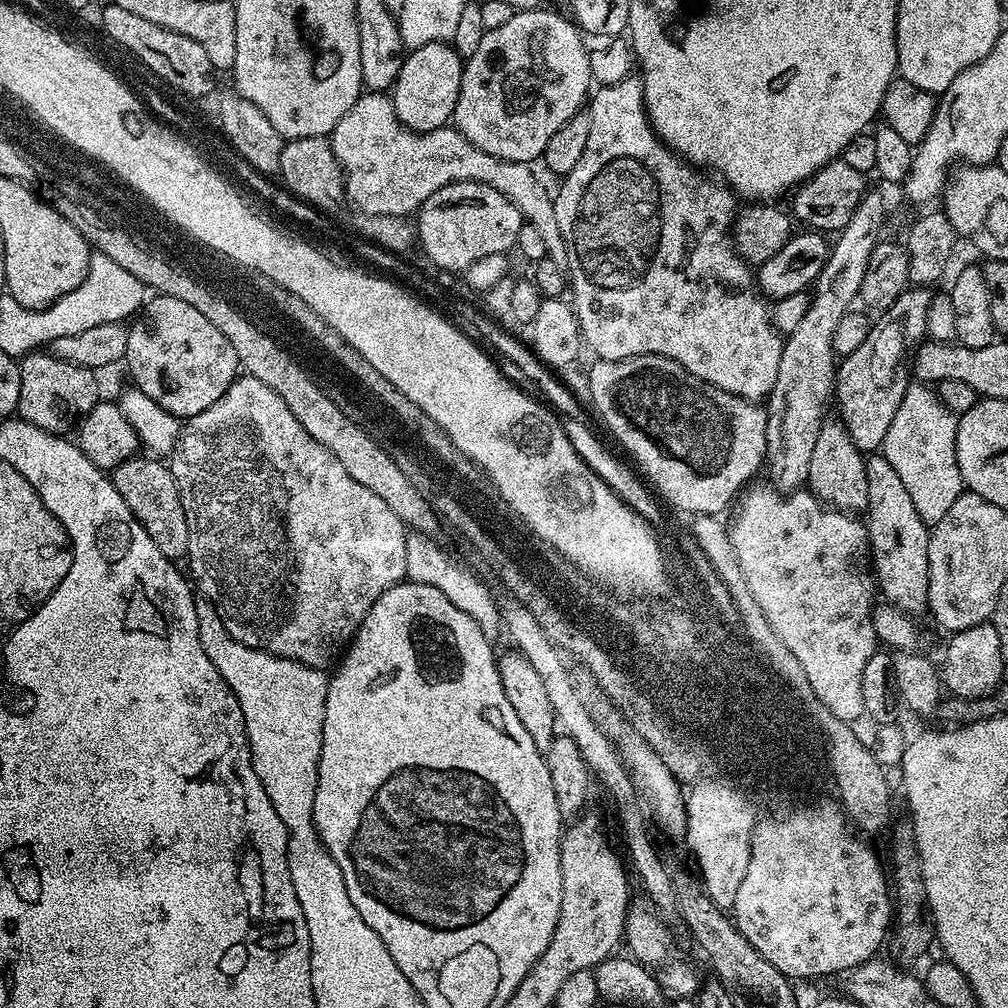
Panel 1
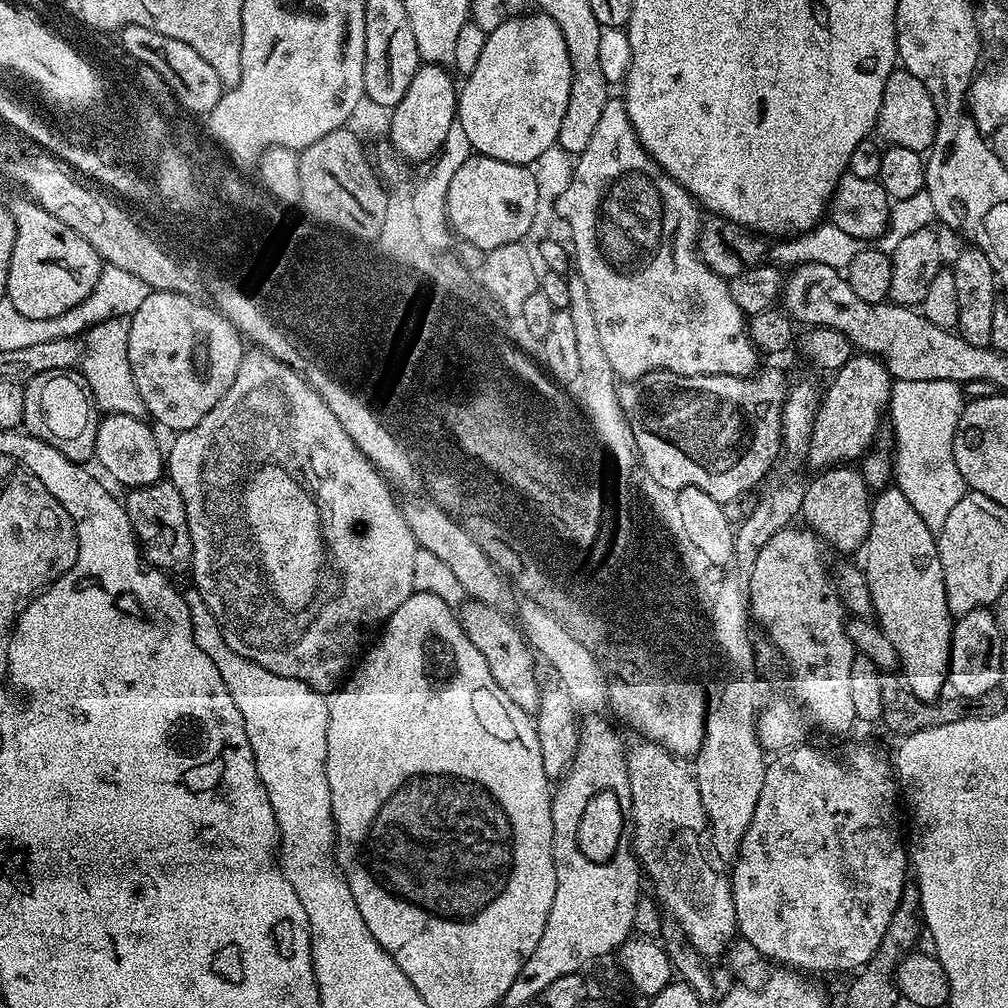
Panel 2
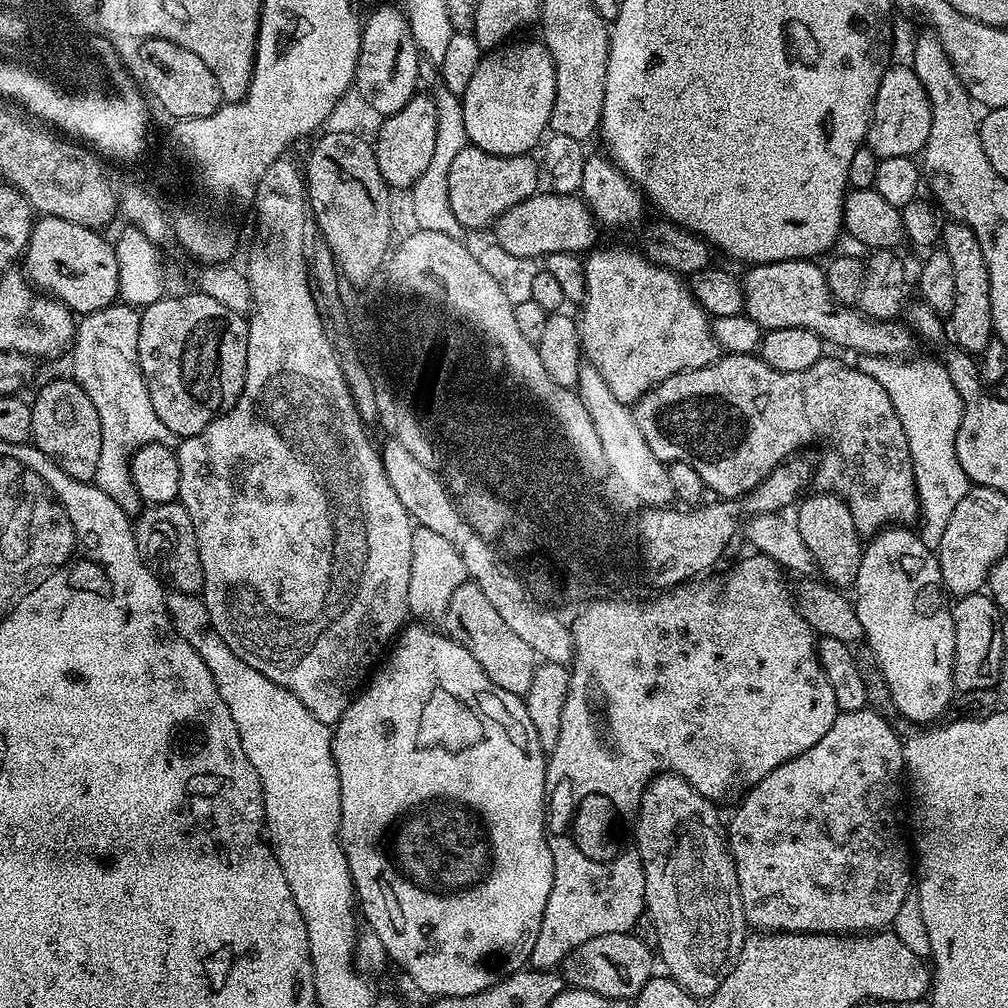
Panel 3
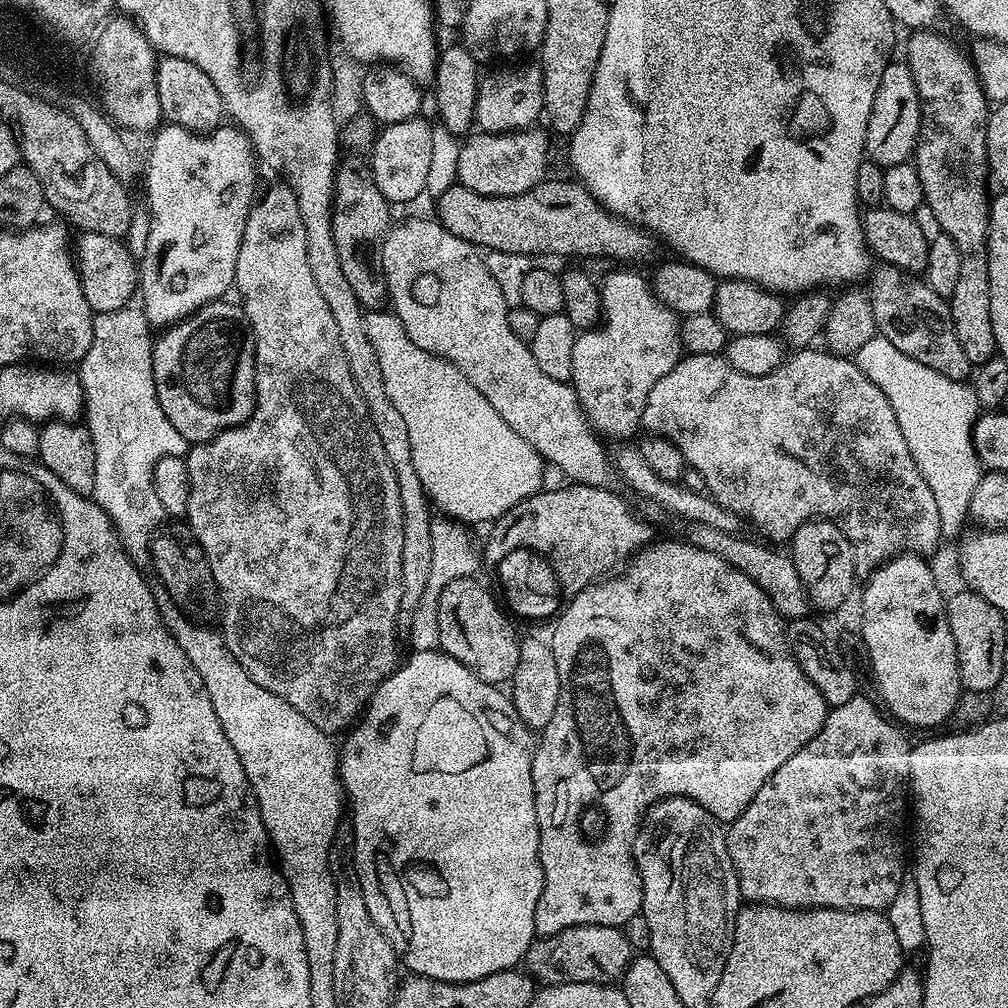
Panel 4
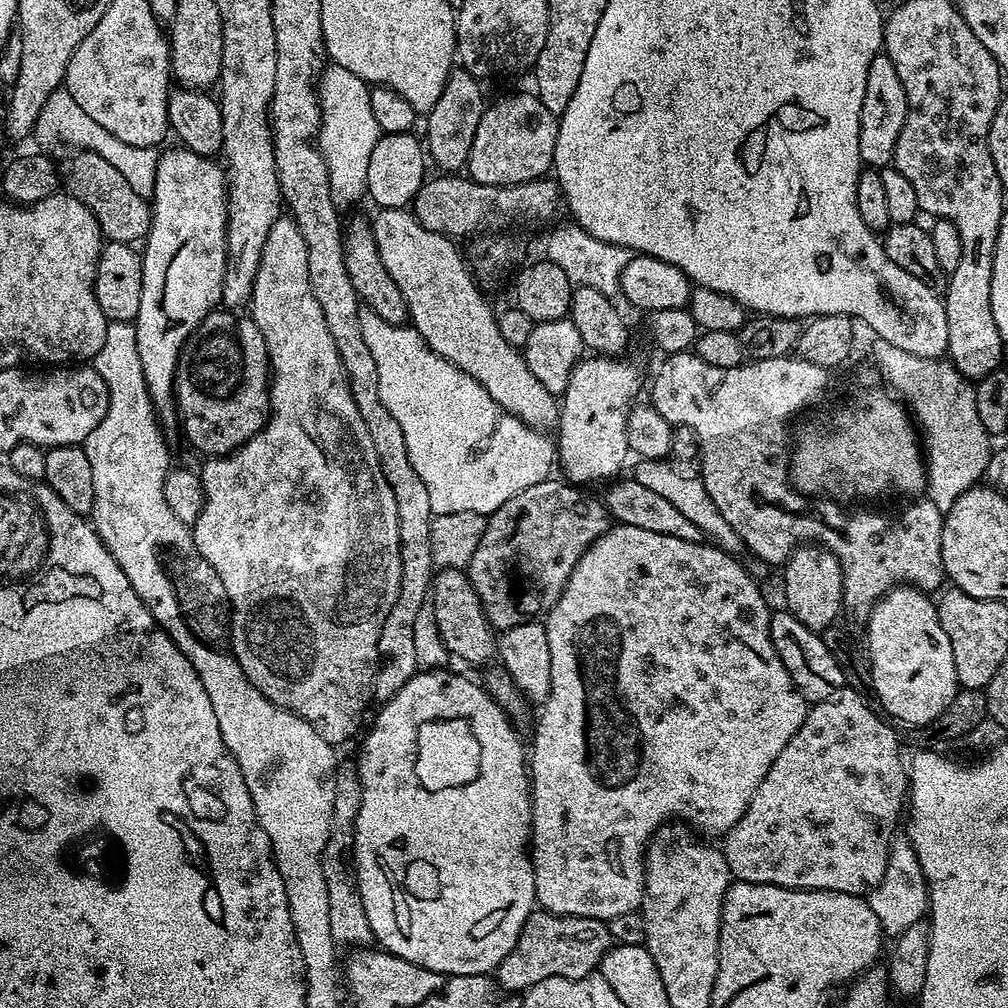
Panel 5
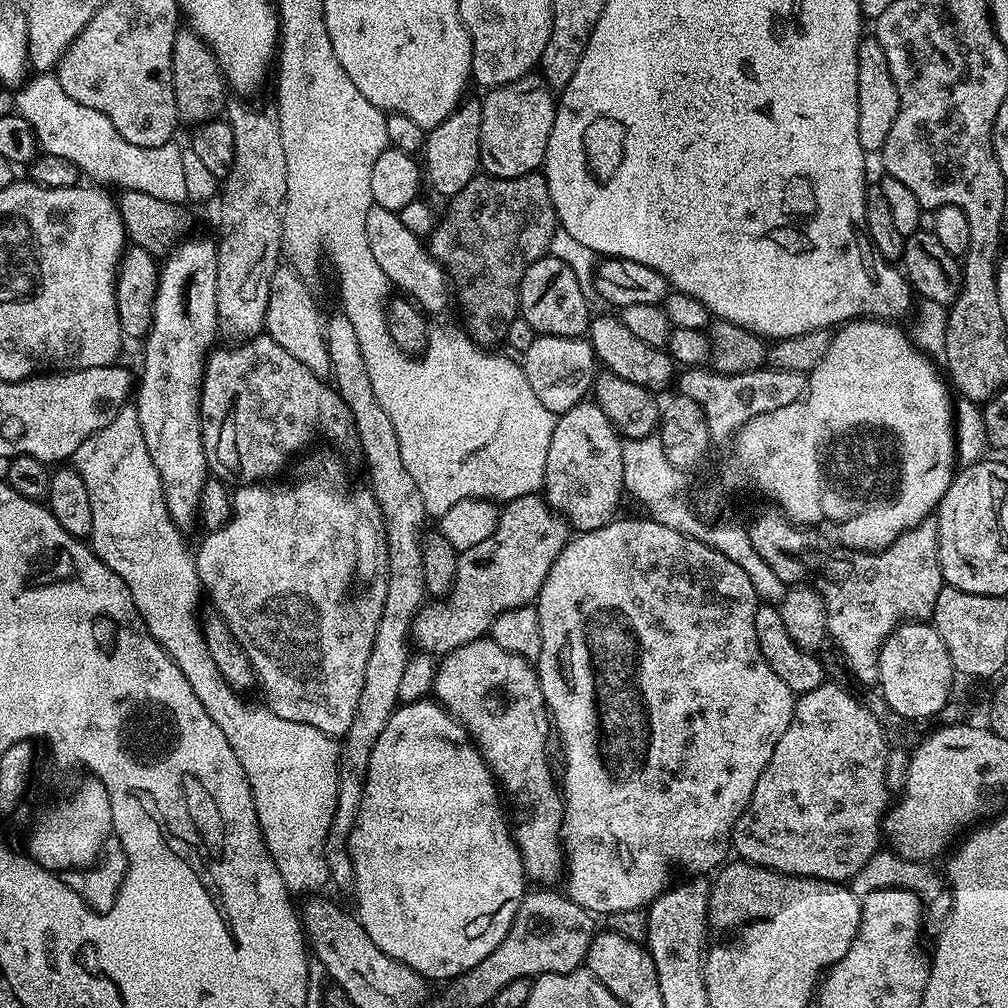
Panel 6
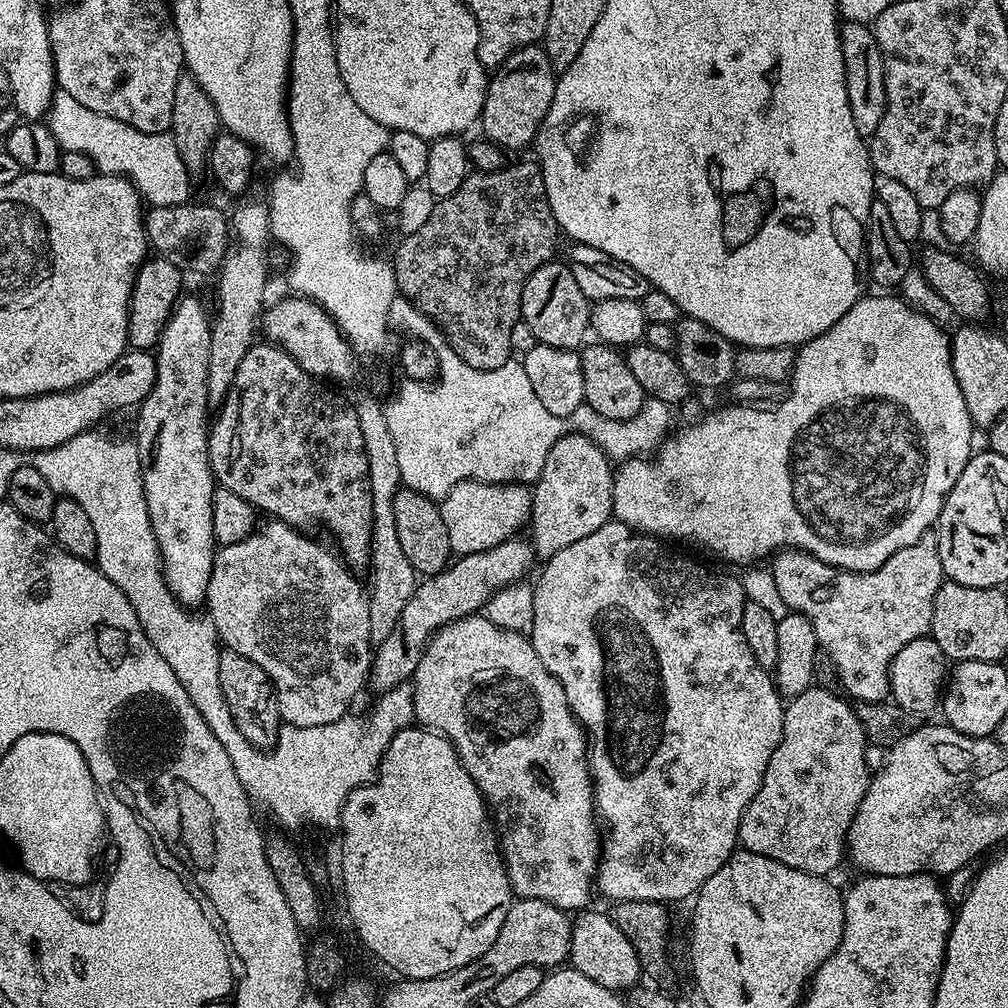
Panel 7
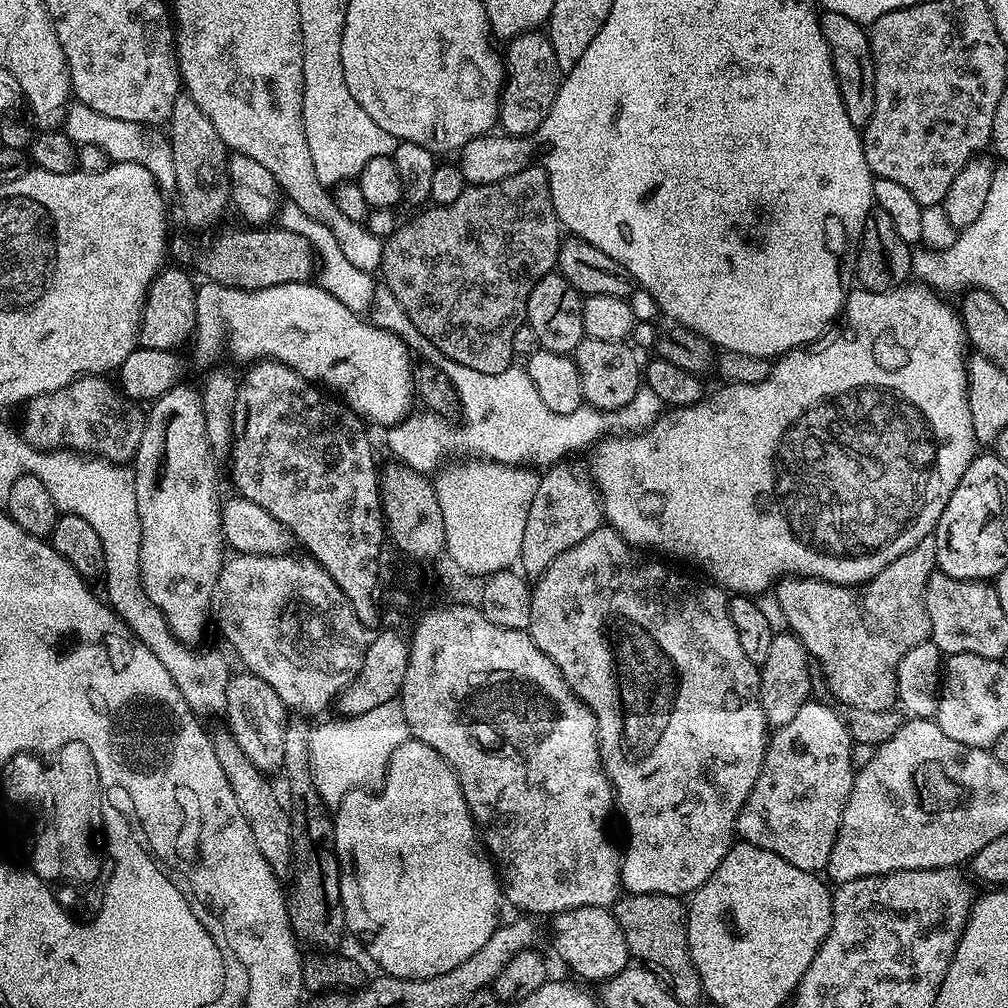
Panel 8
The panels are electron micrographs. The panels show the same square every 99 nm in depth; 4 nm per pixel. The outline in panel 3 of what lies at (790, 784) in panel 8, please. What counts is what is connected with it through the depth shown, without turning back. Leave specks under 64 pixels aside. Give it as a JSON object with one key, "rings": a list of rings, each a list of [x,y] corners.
{"rings":[[[866,706],[866,707],[865,707],[865,708],[863,708],[863,709],[862,709],[862,710],[854,710],[854,711],[853,711],[853,712],[840,712],[840,713],[839,713],[839,714],[837,714],[837,716],[836,716],[836,717],[835,717],[835,718],[834,718],[834,726],[830,726],[830,730],[829,730],[829,731],[828,731],[828,733],[826,733],[826,735],[825,735],[825,736],[824,736],[824,737],[822,737],[822,738],[821,738],[821,739],[820,739],[820,740],[819,740],[819,741],[818,741],[818,742],[814,742],[814,746],[810,746],[810,750],[806,750],[806,751],[805,751],[805,752],[803,752],[803,753],[802,753],[802,754],[798,754],[798,755],[797,755],[797,756],[795,756],[795,757],[794,757],[794,758],[790,758],[790,762],[786,762],[786,763],[785,763],[785,764],[783,764],[783,765],[782,765],[782,766],[778,766],[778,767],[777,767],[777,768],[776,768],[776,769],[775,769],[775,770],[774,770],[774,771],[773,771],[773,772],[771,772],[771,773],[770,773],[770,774],[766,774],[766,778],[762,778],[762,779],[761,779],[761,780],[759,780],[759,782],[758,782],[758,783],[757,783],[757,784],[754,784],[754,785],[751,785],[751,787],[749,787],[749,788],[748,788],[748,789],[747,789],[747,791],[745,791],[745,792],[748,792],[748,793],[746,793],[746,794],[745,794],[745,796],[744,796],[744,801],[742,801],[742,802],[741,802],[741,804],[740,804],[740,809],[738,809],[738,810],[737,810],[737,812],[736,812],[736,813],[734,813],[734,814],[733,814],[733,816],[732,816],[732,821],[730,821],[730,822],[729,822],[729,824],[728,824],[728,821],[727,821],[727,824],[726,824],[726,839],[727,839],[727,842],[728,842],[728,850],[729,850],[729,852],[731,852],[731,853],[732,853],[732,861],[733,861],[733,862],[734,862],[734,866],[735,866],[735,867],[736,867],[736,873],[737,873],[737,874],[738,874],[738,890],[739,890],[739,891],[740,891],[740,897],[741,897],[741,898],[742,898],[742,910],[743,910],[743,911],[744,911],[744,923],[745,923],[745,925],[748,925],[748,926],[751,926],[751,927],[752,927],[752,928],[753,928],[753,929],[756,929],[756,930],[771,930],[771,931],[773,931],[773,932],[830,932],[830,933],[833,933],[833,934],[867,934],[867,933],[869,933],[869,932],[878,932],[878,931],[881,931],[881,930],[884,930],[884,929],[887,929],[887,928],[888,928],[888,927],[889,927],[889,925],[891,925],[891,924],[892,924],[892,923],[893,923],[893,920],[894,920],[894,918],[895,918],[895,916],[896,916],[896,915],[897,915],[897,914],[898,914],[898,910],[900,910],[900,909],[901,909],[901,907],[902,907],[902,902],[904,902],[904,901],[905,901],[905,900],[906,900],[906,896],[907,896],[907,894],[908,894],[908,892],[909,892],[909,891],[910,891],[910,889],[911,889],[911,888],[912,888],[912,887],[913,887],[913,884],[914,884],[914,864],[913,864],[913,861],[912,861],[912,860],[911,860],[911,859],[910,859],[910,844],[907,844],[907,842],[906,842],[906,841],[904,841],[904,832],[903,832],[903,830],[902,830],[902,829],[900,829],[900,780],[901,780],[901,784],[902,784],[902,777],[903,777],[903,776],[904,776],[904,775],[905,775],[905,772],[906,772],[906,769],[905,769],[905,767],[904,767],[904,744],[903,744],[903,743],[902,743],[902,740],[899,740],[899,738],[898,738],[898,737],[896,737],[896,732],[895,732],[895,730],[894,730],[894,729],[892,729],[892,728],[891,728],[891,726],[890,726],[890,725],[888,725],[888,724],[887,724],[887,722],[886,722],[886,721],[884,721],[884,720],[883,720],[883,718],[882,718],[882,717],[880,717],[880,716],[879,716],[879,714],[878,714],[878,713],[876,713],[876,712],[871,712],[871,707],[868,707],[868,706]]]}

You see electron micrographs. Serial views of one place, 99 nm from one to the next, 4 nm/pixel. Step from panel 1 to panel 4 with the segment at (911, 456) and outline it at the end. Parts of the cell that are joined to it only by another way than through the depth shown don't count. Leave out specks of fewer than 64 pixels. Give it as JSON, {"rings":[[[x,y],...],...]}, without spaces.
{"rings":[[[879,334],[862,346],[854,359],[862,374],[866,374],[866,378],[886,394],[886,402],[894,406],[894,418],[898,418],[898,426],[902,426],[902,438],[906,438],[906,446],[910,446],[910,454],[934,494],[942,522],[941,537],[955,541],[965,531],[970,498],[974,498],[974,489],[982,475],[982,465],[972,441],[972,428],[982,412],[975,387],[938,374],[938,370],[930,370],[930,366],[922,366],[922,362],[902,354],[894,342]]]}

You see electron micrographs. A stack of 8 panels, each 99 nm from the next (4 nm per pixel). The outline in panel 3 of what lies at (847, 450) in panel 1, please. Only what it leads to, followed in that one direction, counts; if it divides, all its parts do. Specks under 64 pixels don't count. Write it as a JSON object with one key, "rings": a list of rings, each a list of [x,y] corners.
{"rings":[[[816,492],[811,495],[805,495],[799,501],[798,507],[795,509],[797,512],[794,514],[794,521],[807,549],[816,560],[819,575],[828,584],[844,590],[847,584],[849,587],[856,583],[862,551],[862,537],[854,526],[854,518],[850,514],[848,503],[845,500],[830,492]]]}

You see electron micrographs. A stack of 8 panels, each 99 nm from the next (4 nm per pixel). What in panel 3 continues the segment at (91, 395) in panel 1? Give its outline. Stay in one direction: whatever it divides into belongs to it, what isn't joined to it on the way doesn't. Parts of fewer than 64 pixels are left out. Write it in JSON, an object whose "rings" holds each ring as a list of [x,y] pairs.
{"rings":[[[72,378],[52,380],[44,384],[31,401],[32,427],[31,443],[50,462],[54,462],[69,476],[83,484],[95,481],[98,458],[102,458],[102,426],[99,424],[98,411],[82,386]]]}

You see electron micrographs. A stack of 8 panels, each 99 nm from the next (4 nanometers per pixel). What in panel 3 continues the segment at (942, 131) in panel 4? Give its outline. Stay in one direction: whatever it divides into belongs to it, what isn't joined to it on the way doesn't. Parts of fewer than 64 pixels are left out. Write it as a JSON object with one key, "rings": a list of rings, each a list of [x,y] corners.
{"rings":[[[948,222],[942,228],[942,249],[950,256],[951,265],[954,266],[956,295],[950,313],[950,336],[956,339],[953,340],[955,347],[969,354],[982,353],[994,338],[990,310],[990,274],[986,270],[986,258],[982,258],[982,246],[978,246],[974,230],[959,222]]]}

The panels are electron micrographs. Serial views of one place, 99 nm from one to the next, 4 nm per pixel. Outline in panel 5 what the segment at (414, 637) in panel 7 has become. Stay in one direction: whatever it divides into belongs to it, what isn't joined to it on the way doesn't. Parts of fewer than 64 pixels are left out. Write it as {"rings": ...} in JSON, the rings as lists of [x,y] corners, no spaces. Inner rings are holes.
{"rings":[[[538,478],[534,486],[522,490],[522,494],[514,494],[510,502],[506,502],[491,516],[487,517],[488,525],[478,542],[478,550],[474,550],[474,558],[466,569],[474,590],[480,596],[486,618],[493,629],[503,630],[510,626],[518,626],[522,622],[545,615],[546,609],[553,608],[574,570],[574,566],[582,558],[582,554],[610,527],[608,509],[603,499],[587,496],[571,482],[557,478]],[[512,572],[521,572],[524,576],[533,576],[536,580],[544,580],[544,592],[540,588],[528,588],[517,598],[512,593]]]}

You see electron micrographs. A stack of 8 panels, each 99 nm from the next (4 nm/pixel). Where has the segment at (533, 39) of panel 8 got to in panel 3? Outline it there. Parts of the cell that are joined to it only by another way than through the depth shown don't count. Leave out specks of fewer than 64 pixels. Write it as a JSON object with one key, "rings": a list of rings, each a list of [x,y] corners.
{"rings":[[[467,146],[450,165],[449,198],[454,216],[469,230],[496,222],[504,212],[518,206],[541,187],[541,165],[531,155],[499,156],[481,148]]]}

